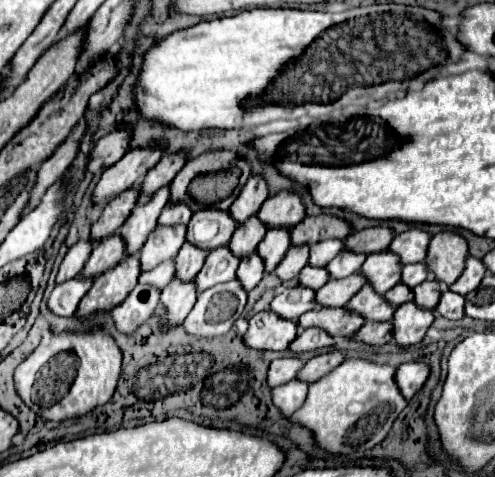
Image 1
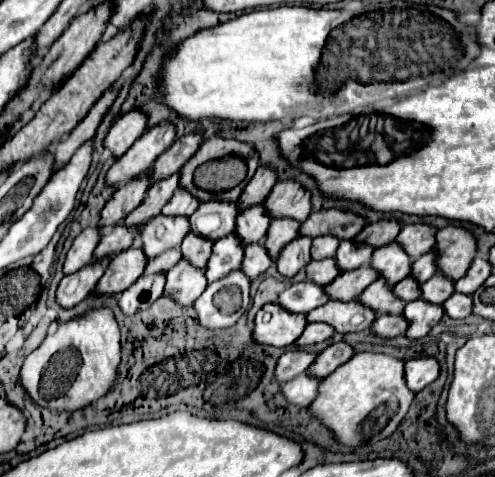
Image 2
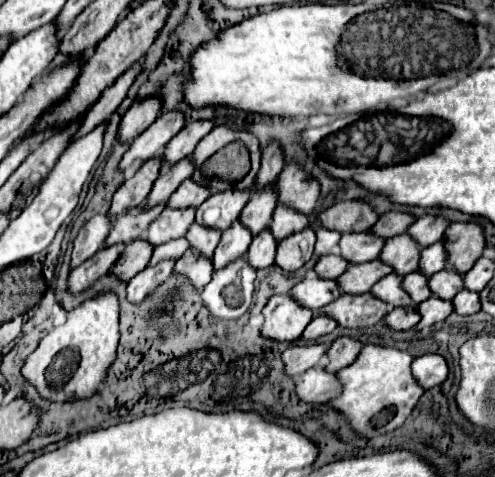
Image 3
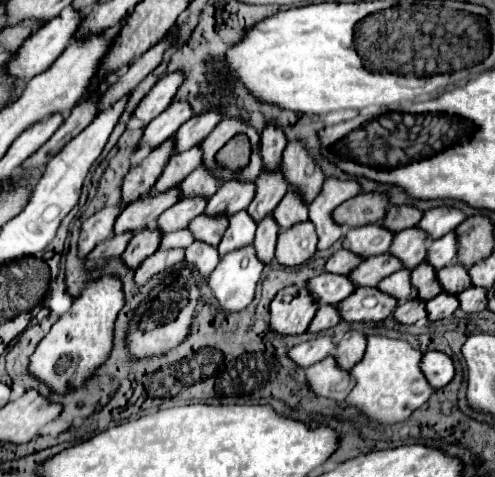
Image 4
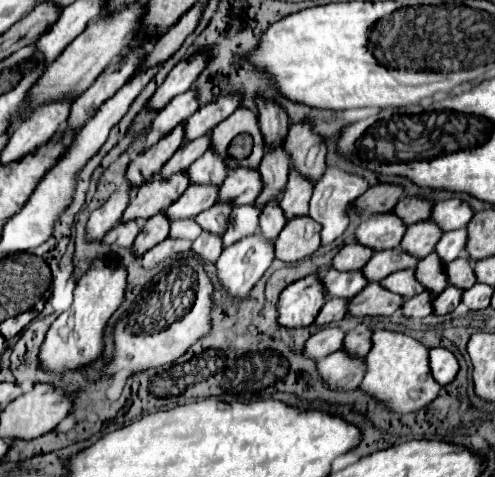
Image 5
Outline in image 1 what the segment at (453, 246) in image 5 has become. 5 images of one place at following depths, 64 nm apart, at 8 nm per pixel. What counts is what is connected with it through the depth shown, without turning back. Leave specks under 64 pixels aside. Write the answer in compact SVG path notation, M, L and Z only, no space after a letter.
M416 262L416 264L406 264L404 266L404 284L412 284L412 288L414 286L418 286L418 284L422 284L426 278L428 278L428 266L426 266L426 262Z

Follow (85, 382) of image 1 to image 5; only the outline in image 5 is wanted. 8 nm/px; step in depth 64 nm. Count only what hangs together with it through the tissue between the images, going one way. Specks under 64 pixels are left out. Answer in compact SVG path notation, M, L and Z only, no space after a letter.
M94 260L90 268L78 278L74 288L74 302L72 306L62 312L50 326L46 340L42 344L42 366L50 372L64 372L64 370L76 370L102 352L102 330L108 322L108 318L114 314L114 310L124 300L126 290L126 268L118 262L104 264L102 260Z

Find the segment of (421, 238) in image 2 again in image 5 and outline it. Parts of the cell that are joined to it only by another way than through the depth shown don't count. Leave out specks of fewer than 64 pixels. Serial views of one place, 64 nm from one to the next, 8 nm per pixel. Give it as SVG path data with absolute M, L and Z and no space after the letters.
M448 198L448 200L442 200L442 202L438 202L434 206L430 218L440 222L440 226L446 228L446 232L448 232L448 230L456 230L456 228L468 226L472 216L474 216L474 210L470 208L470 204L466 200Z

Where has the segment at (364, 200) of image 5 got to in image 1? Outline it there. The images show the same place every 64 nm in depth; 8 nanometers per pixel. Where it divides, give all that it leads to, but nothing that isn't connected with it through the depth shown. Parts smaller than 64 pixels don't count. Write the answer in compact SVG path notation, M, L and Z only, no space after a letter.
M318 214L318 216L306 216L300 224L292 228L292 244L314 244L326 238L338 238L344 240L354 232L354 226L350 222L344 222L342 218L334 214Z

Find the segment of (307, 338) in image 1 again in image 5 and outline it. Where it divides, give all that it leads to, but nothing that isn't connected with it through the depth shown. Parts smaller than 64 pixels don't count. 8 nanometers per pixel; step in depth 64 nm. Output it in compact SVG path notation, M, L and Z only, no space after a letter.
M328 298L326 304L322 306L318 318L316 318L316 326L326 326L330 322L340 322L344 316L348 314L348 298Z

